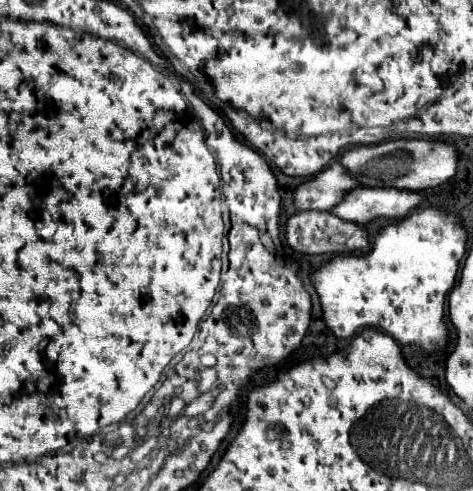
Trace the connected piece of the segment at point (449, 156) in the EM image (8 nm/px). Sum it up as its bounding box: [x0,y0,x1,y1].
[339,140,457,192]

